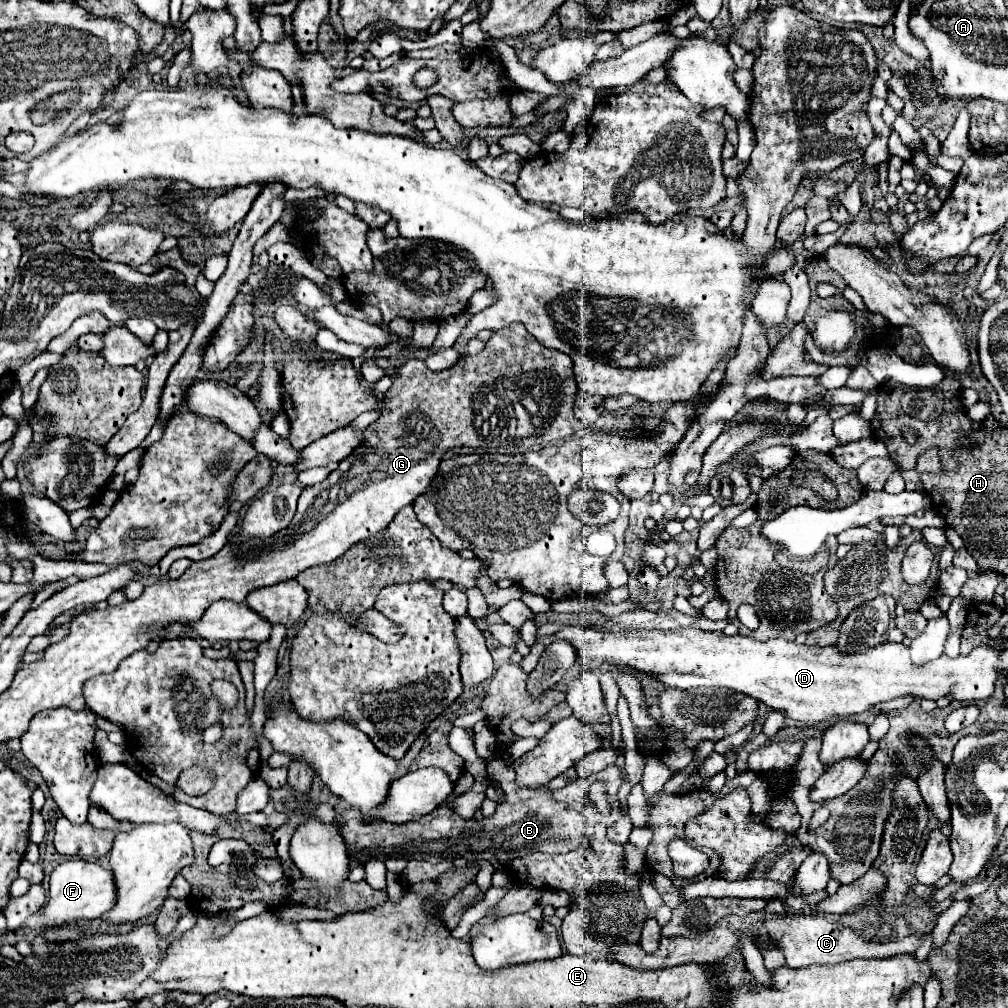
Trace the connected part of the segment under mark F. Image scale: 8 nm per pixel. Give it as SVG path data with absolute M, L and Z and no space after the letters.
M66 860L50 876L50 900L42 908L44 928L62 928L68 924L78 924L80 920L94 920L104 914L116 902L116 888L110 870L104 870L96 862L86 860Z

